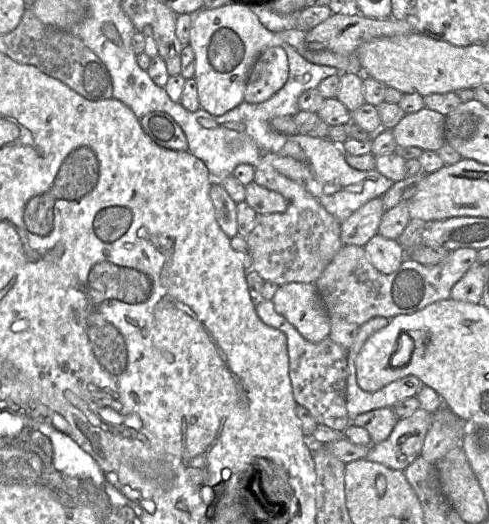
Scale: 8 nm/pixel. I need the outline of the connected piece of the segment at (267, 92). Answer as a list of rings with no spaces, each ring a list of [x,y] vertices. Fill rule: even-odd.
[[[280,46],[268,47],[256,59],[246,82],[244,101],[262,103],[271,98],[287,82],[287,54]]]

